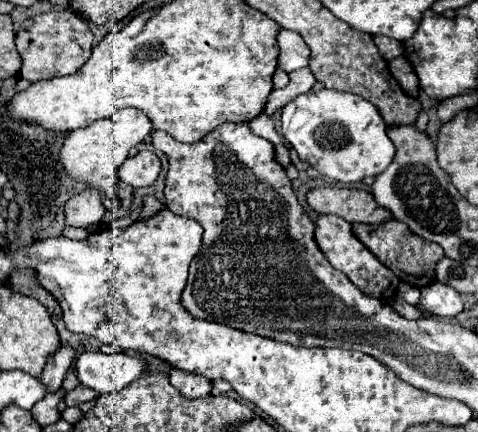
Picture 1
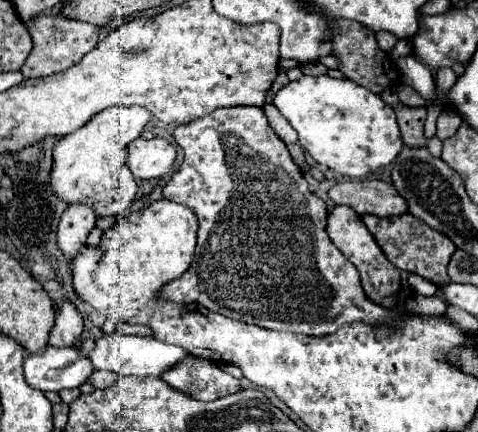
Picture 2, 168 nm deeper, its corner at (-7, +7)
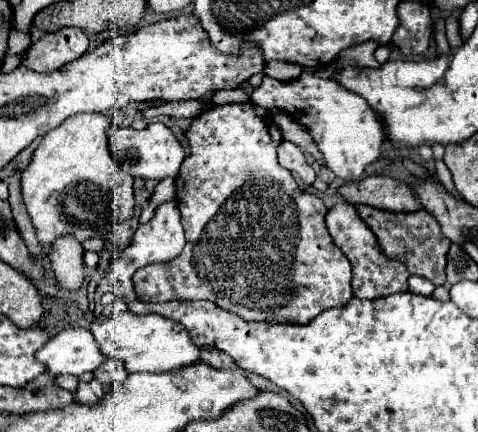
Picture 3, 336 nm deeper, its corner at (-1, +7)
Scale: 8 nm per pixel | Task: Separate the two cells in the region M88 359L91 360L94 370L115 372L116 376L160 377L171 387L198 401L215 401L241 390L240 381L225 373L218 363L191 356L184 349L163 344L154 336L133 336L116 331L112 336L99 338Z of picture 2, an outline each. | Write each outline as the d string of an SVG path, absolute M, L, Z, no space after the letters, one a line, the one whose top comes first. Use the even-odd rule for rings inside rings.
M115 332L96 341L93 351L88 355L94 370L115 372L116 376L160 377L171 369L175 362L181 361L188 353L177 346L166 345L154 336L133 336Z
M189 354L161 374L160 379L204 402L215 401L241 390L240 381L225 373L221 365Z

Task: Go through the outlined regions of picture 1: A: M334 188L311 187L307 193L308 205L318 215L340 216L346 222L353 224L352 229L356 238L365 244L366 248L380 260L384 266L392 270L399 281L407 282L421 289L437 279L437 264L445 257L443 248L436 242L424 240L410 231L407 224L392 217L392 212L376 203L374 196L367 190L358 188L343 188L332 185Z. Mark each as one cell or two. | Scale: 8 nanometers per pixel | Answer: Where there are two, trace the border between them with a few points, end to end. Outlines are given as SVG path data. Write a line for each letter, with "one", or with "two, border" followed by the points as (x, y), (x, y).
A: two, border (392, 219), (376, 224), (364, 222), (355, 222), (353, 224)

